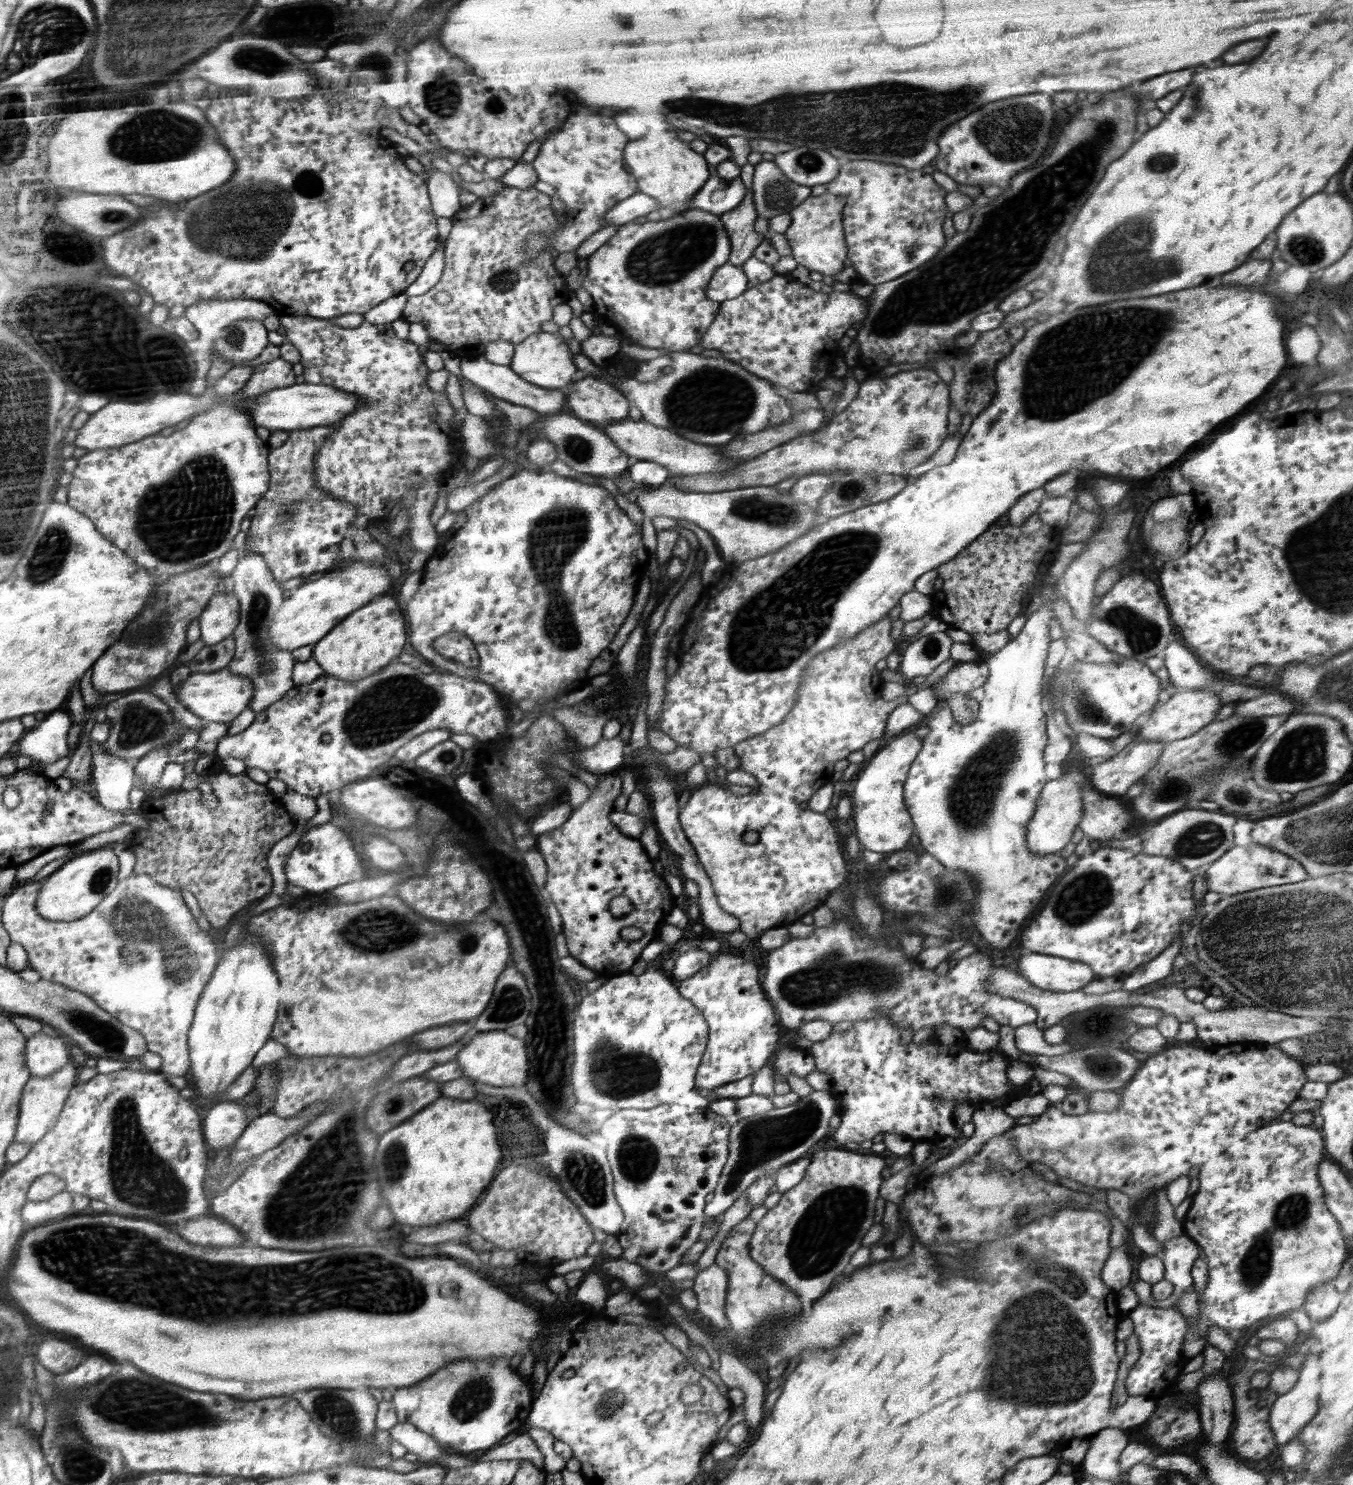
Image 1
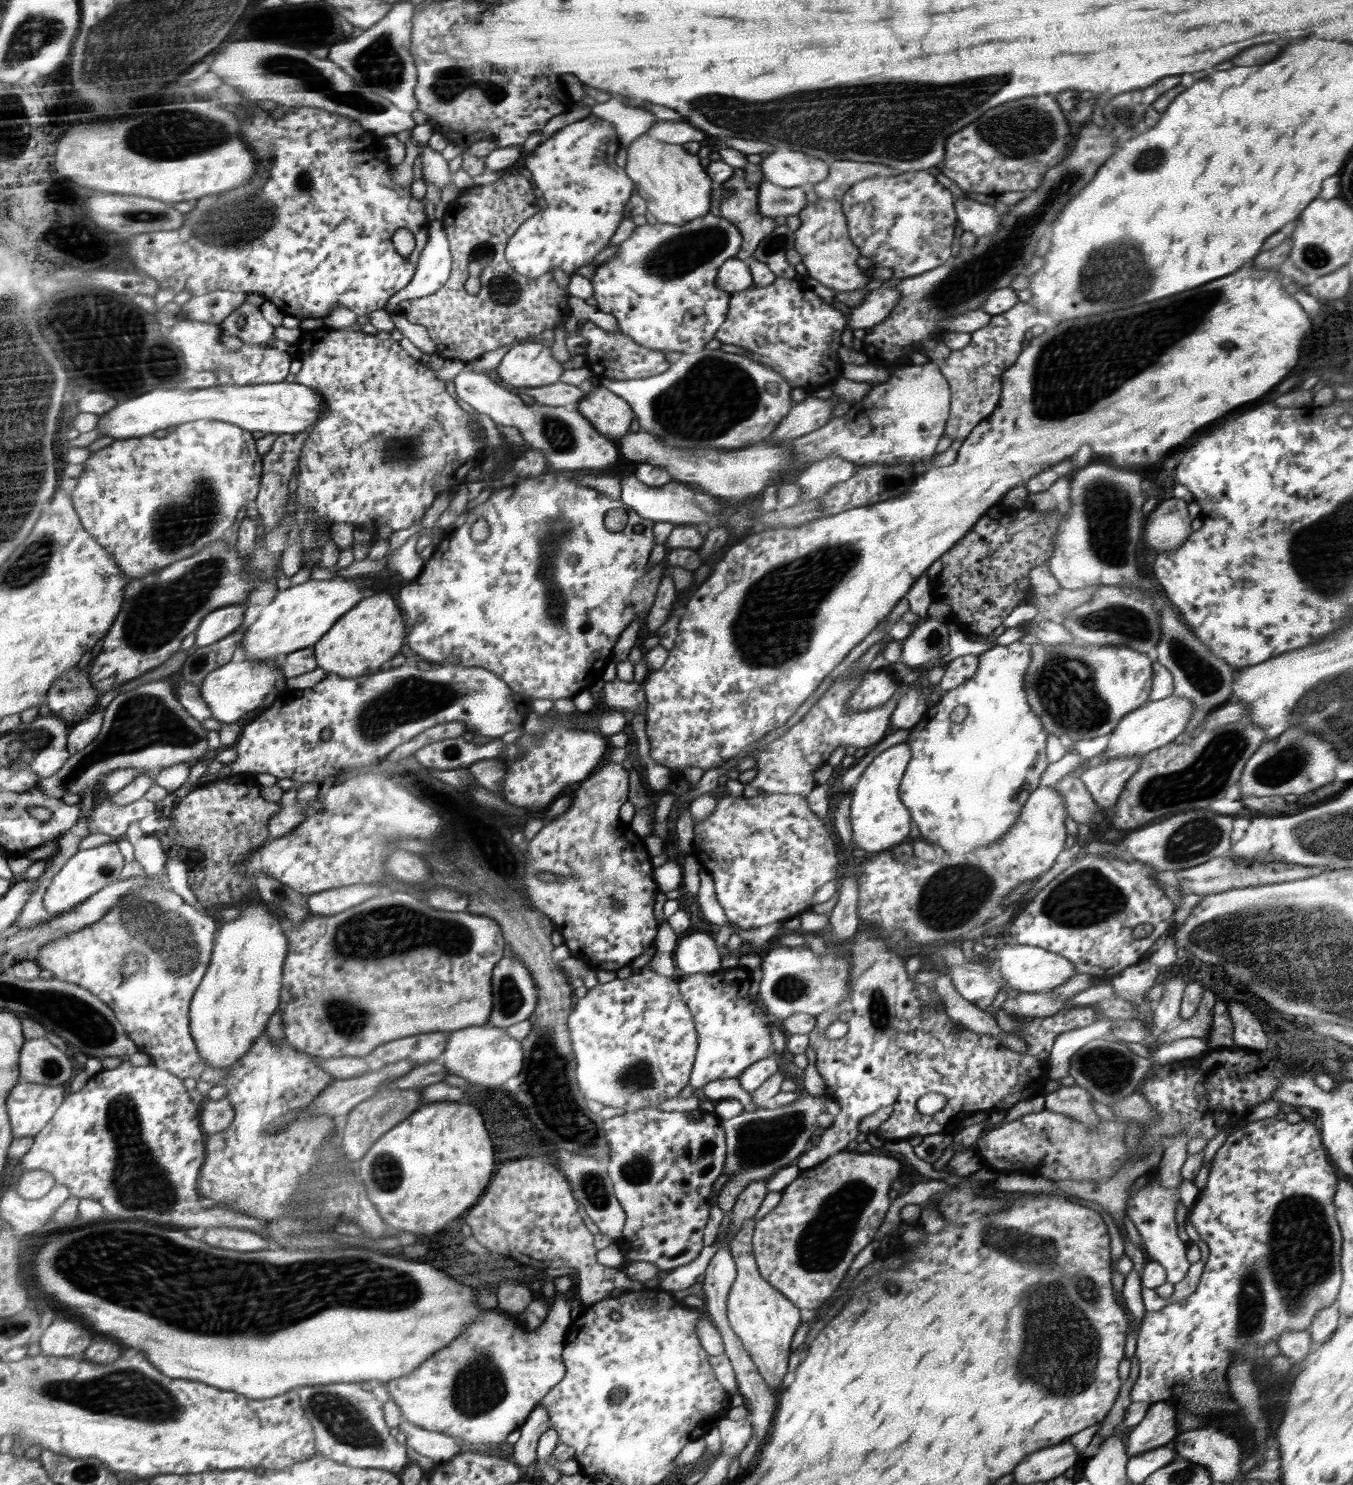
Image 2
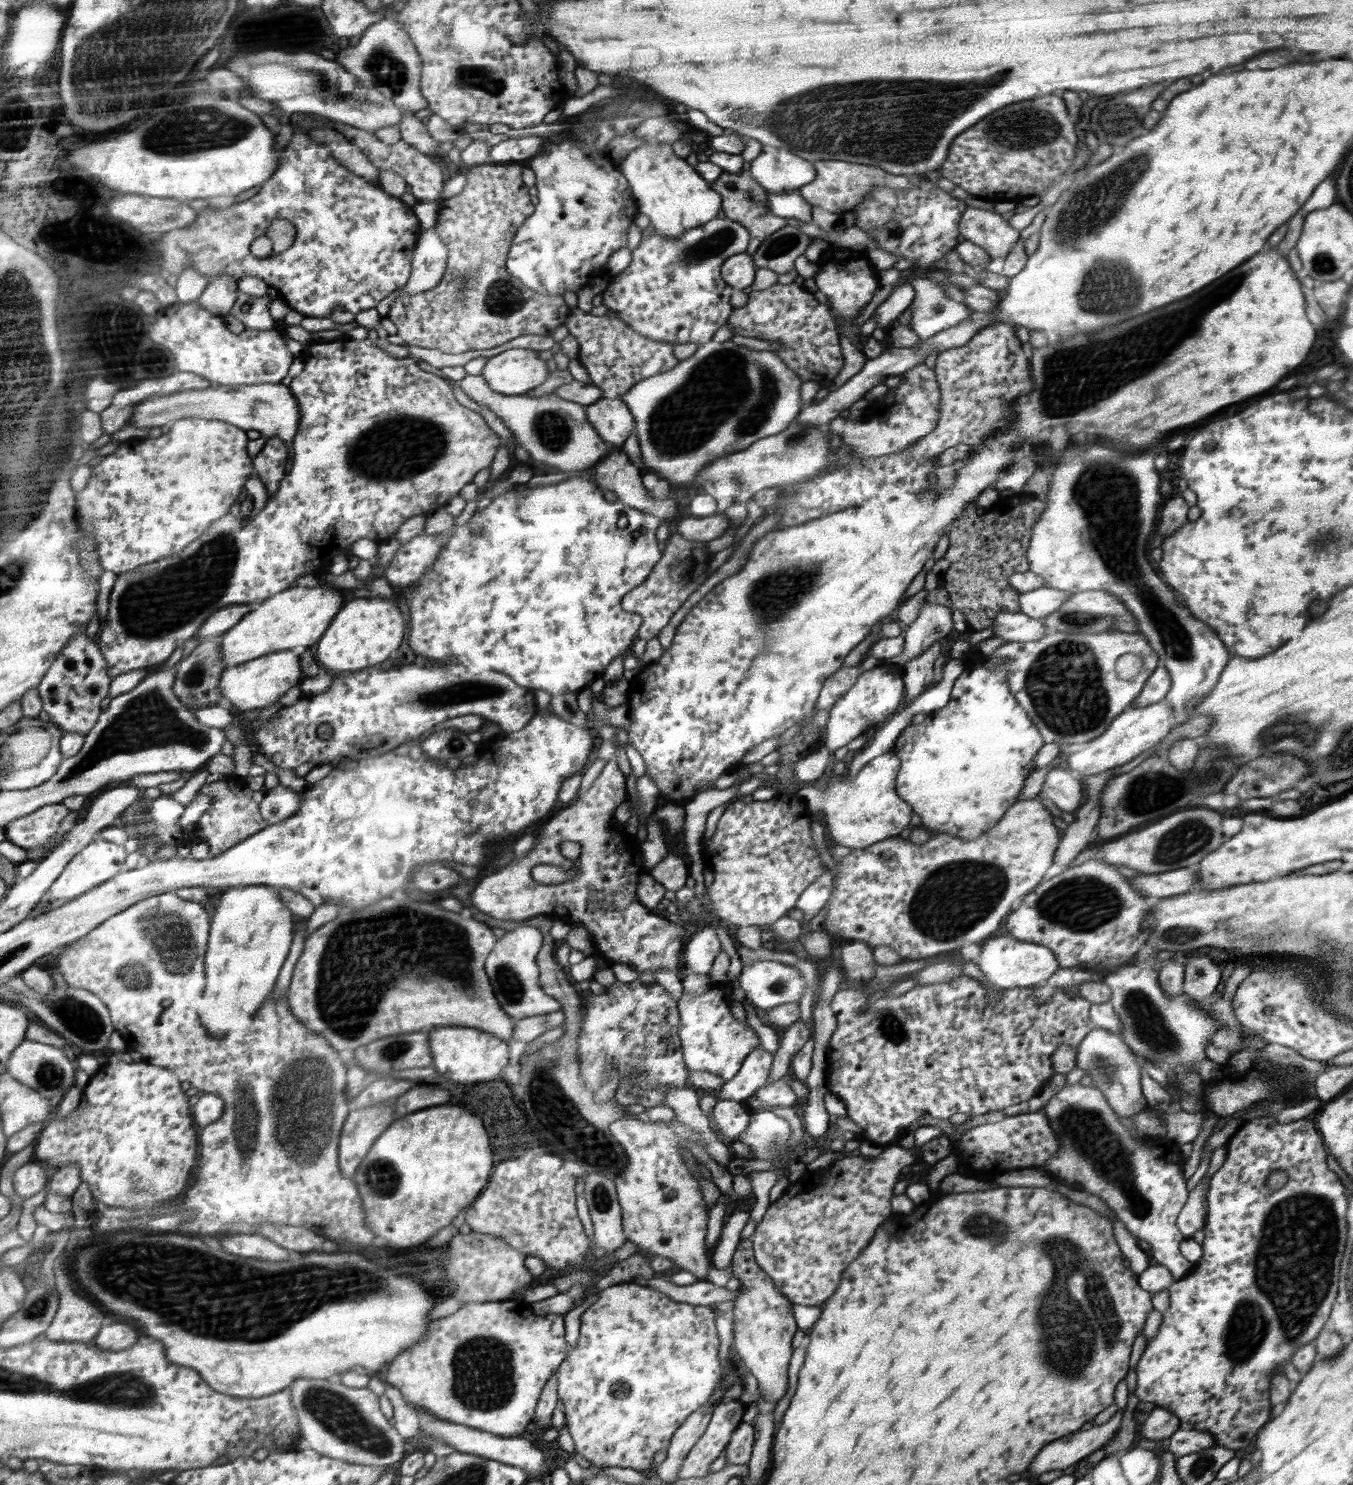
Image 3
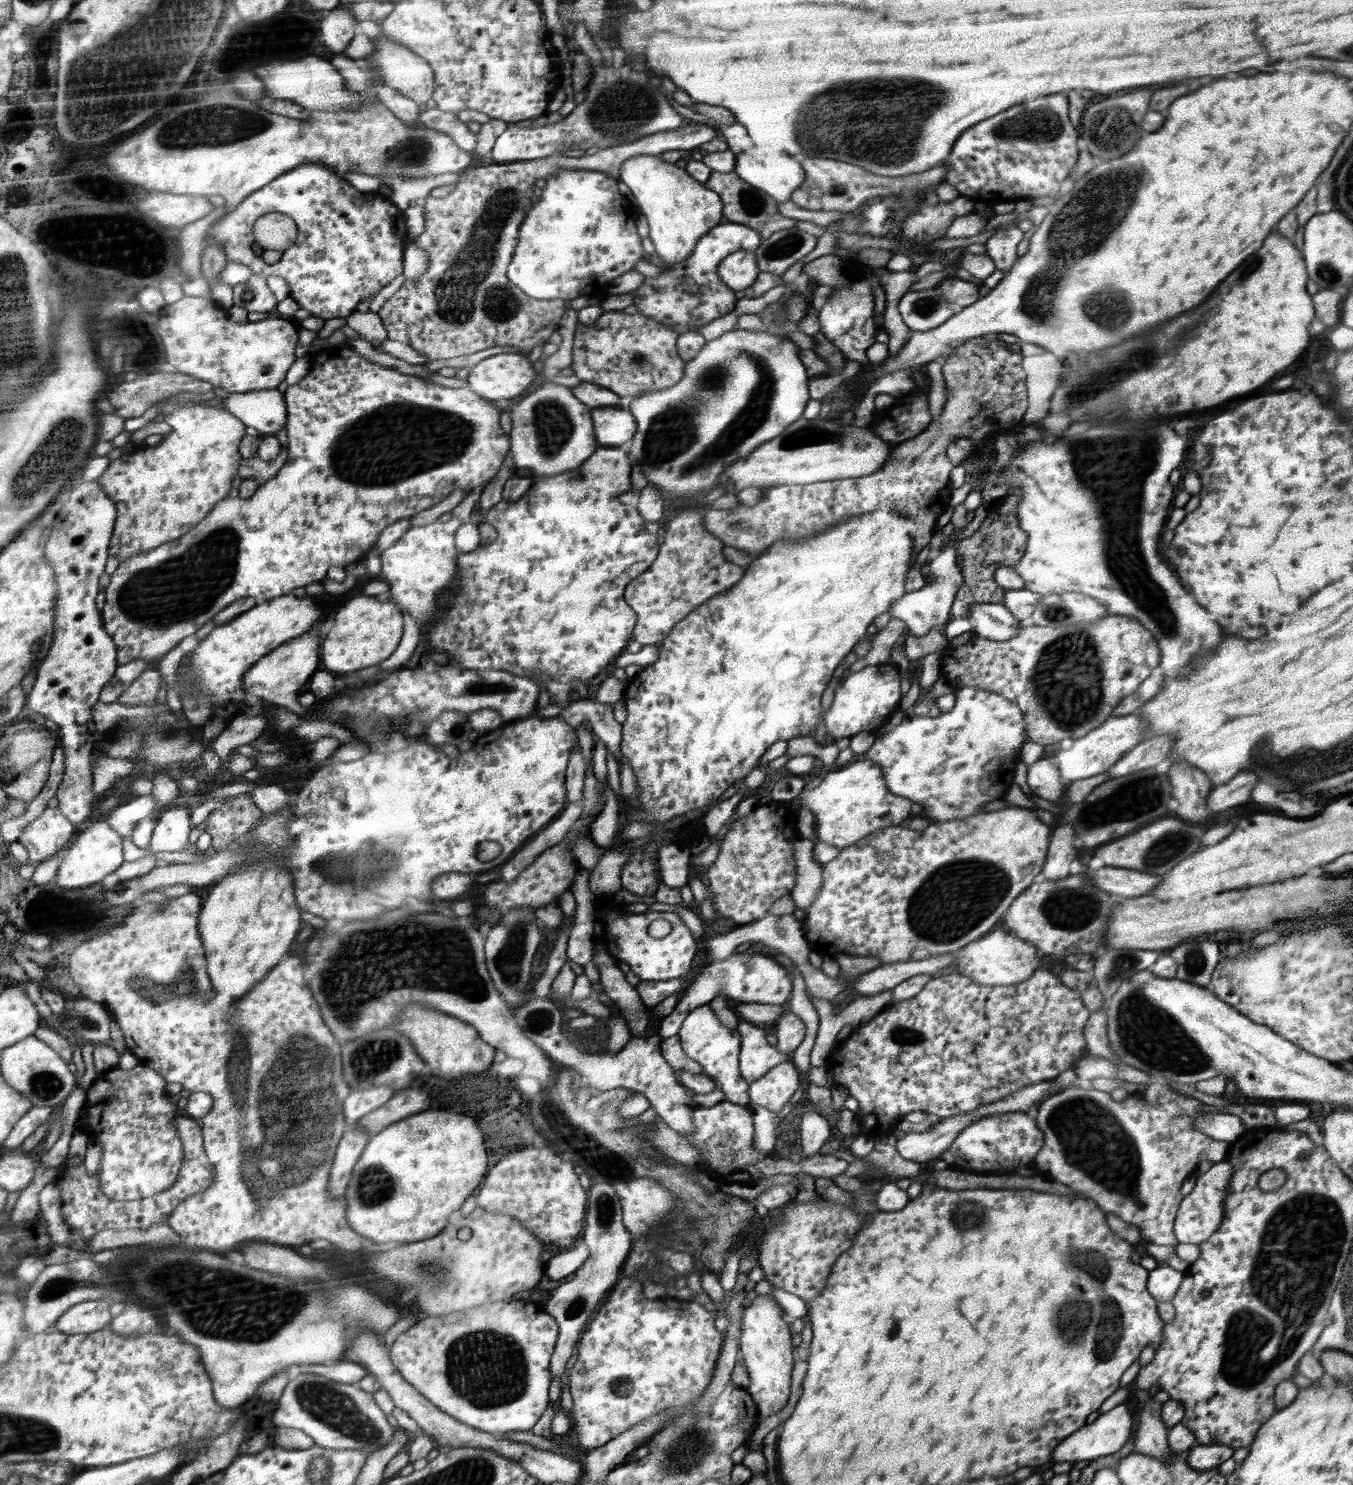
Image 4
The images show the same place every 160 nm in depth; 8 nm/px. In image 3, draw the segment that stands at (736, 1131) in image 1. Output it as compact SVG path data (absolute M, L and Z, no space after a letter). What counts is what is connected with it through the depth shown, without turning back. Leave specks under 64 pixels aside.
M766 1109L752 1112L750 1126L748 1126L748 1130L740 1136L739 1141L751 1148L754 1158L758 1158L758 1160L773 1160L775 1163L778 1162L780 1158L784 1158L782 1154L788 1154L788 1150L792 1147L788 1142L790 1133L788 1121Z

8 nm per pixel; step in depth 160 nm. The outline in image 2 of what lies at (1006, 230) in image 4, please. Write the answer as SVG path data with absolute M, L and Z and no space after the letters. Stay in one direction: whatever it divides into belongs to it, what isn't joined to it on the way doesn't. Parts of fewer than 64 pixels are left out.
M960 197L954 202L956 216L964 231L970 231L978 237L994 234L998 228L998 214L992 206L980 204L976 200Z

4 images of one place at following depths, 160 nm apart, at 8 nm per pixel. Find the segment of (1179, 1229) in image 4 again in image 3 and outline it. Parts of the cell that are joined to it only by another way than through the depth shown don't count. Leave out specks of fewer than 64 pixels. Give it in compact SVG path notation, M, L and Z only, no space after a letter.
M1204 1177L1196 1187L1189 1192L1187 1201L1179 1212L1177 1225L1186 1239L1192 1238L1193 1234L1205 1225L1208 1189L1208 1179Z

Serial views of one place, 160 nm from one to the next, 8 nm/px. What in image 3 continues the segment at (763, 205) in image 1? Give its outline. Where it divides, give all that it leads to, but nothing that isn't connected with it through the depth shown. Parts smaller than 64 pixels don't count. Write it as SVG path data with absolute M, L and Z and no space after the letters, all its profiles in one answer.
M797 190L789 193L770 194L769 206L772 212L782 218L796 218L800 221L813 220L813 206Z

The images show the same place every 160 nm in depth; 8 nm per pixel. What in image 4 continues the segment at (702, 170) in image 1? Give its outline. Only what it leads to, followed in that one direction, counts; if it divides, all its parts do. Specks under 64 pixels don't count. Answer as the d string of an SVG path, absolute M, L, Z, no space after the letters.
M636 155L622 163L619 177L630 188L640 210L644 211L656 254L669 265L686 260L701 238L722 220L720 195L708 190L676 163L664 162L659 156Z

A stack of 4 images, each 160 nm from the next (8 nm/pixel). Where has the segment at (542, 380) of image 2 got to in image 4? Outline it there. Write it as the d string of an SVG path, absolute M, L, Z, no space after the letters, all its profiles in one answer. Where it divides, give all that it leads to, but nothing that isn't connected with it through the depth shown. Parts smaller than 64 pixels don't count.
M516 353L496 354L484 358L471 368L469 388L483 399L504 403L524 392L536 378L527 356Z

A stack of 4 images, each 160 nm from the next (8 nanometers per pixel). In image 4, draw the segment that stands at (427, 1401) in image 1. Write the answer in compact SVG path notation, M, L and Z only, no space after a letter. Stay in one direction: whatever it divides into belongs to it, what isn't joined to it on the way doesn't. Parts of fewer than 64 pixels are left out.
M524 1301L494 1302L466 1314L425 1317L402 1332L390 1347L389 1357L396 1371L434 1406L452 1418L487 1433L530 1430L548 1404L551 1357L558 1344L559 1326L546 1312L530 1312Z

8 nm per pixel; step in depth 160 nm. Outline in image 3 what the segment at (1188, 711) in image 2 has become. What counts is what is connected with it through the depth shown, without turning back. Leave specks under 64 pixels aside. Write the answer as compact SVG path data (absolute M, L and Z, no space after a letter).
M1163 701L1140 707L1129 707L1120 713L1098 738L1089 741L1083 749L1068 753L1068 768L1079 778L1094 776L1131 762L1144 750L1154 747L1174 726L1173 708Z

